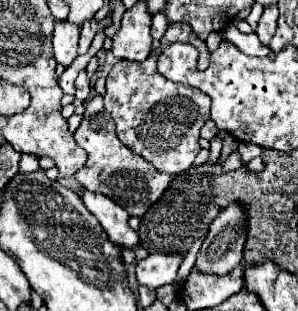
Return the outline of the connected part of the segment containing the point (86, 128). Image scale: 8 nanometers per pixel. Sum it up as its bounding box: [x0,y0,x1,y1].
[73,111,173,217]

